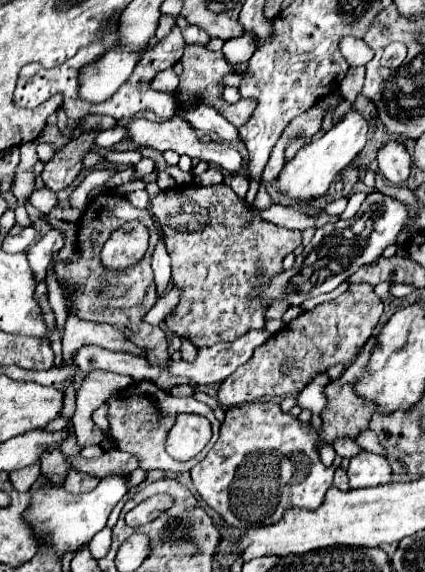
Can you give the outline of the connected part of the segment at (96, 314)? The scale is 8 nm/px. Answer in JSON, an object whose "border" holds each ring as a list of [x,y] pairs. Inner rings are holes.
{"border":[[[102,191],[98,193],[86,207],[80,223],[78,223],[78,261],[56,261],[54,271],[58,279],[64,285],[66,299],[70,301],[70,309],[76,317],[94,321],[94,323],[108,323],[122,331],[128,341],[136,343],[138,347],[146,349],[150,359],[156,363],[166,363],[168,359],[168,339],[164,331],[150,331],[152,327],[148,323],[142,323],[142,315],[152,309],[152,305],[158,301],[158,291],[154,283],[154,271],[150,267],[150,257],[154,251],[154,245],[158,241],[158,229],[152,221],[152,215],[148,211],[138,211],[130,205],[130,201],[124,195],[118,195],[114,191]],[[138,219],[142,221],[150,231],[150,245],[146,255],[126,269],[106,269],[100,261],[100,251],[110,237],[112,231],[116,231],[126,221]]]}

